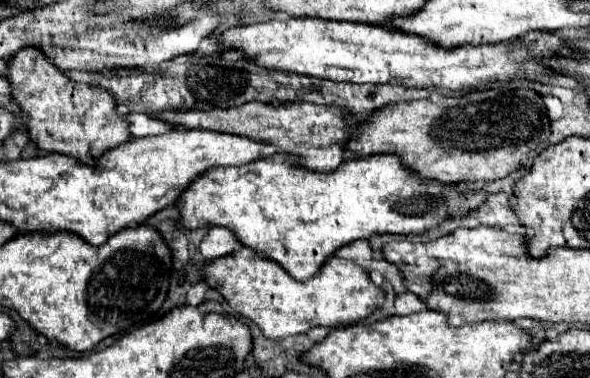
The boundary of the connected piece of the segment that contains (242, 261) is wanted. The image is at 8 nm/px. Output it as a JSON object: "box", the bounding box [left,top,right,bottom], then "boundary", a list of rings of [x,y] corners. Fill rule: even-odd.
{"box":[199,247,385,341],"boundary":[[[241,247],[225,257],[205,261],[199,273],[211,289],[217,289],[239,315],[251,319],[271,341],[299,335],[319,325],[353,325],[385,303],[381,287],[369,279],[369,273],[357,263],[339,257],[329,257],[313,279],[295,281],[277,263]]]}

